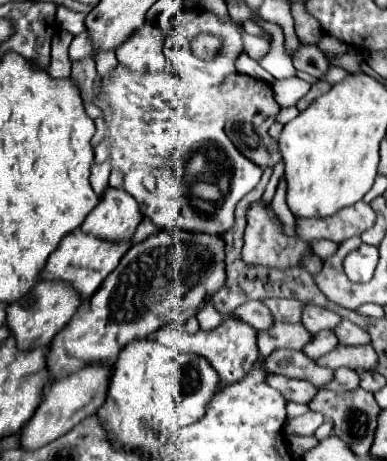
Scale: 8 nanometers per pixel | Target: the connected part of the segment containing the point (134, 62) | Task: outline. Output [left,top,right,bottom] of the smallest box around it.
[116,23,164,73]

